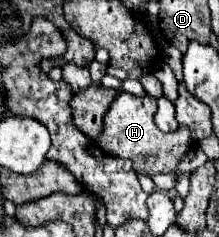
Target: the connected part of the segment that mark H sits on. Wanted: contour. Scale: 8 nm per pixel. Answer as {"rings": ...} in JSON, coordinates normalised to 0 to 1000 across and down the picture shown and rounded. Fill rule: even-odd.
{"rings":[[[548,388],[530,405],[530,422],[502,439],[502,464],[484,473],[466,565],[438,591],[447,616],[466,633],[502,641],[511,658],[594,667],[612,684],[621,734],[703,743],[731,726],[795,726],[822,684],[822,658],[877,624],[868,557],[858,557],[858,540],[831,532],[831,540],[813,540],[813,557],[758,565],[712,532],[703,481],[712,481],[712,414],[694,414],[694,405],[630,414],[612,397]]]}

